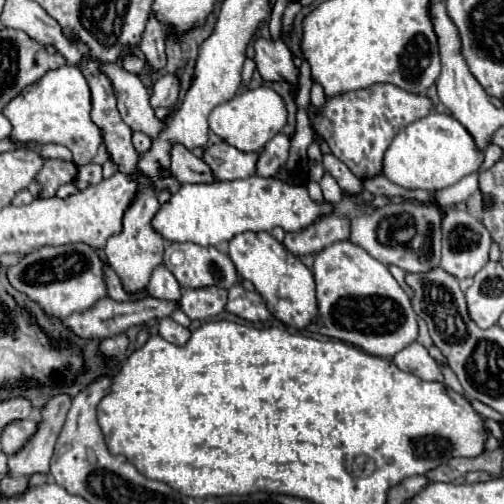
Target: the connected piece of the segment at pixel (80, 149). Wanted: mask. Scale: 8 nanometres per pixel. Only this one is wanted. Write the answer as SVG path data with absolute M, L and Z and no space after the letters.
M63 65L59 69L47 71L39 81L27 85L7 107L3 115L11 119L15 141L37 141L39 145L59 143L65 145L75 159L75 165L87 165L95 157L99 145L103 143L101 129L91 121L91 91L85 75L79 67Z

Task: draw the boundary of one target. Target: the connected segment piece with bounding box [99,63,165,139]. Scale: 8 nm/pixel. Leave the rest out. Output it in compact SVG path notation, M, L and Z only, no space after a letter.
M99 63L99 71L107 75L115 89L117 99L117 111L121 113L121 119L133 129L149 135L155 139L159 131L163 131L165 121L157 119L151 105L149 105L149 93L143 87L141 79L137 75L131 75L119 67L119 63Z

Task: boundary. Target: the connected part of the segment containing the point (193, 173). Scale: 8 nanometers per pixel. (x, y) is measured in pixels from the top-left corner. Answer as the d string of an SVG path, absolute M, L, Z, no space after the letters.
M173 147L171 149L171 173L181 183L213 183L215 177L209 169L209 165L195 157L191 151L185 147Z

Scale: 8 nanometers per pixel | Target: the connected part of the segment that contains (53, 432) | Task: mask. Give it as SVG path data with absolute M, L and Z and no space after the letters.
M59 393L59 395L53 395L45 407L41 409L41 421L39 421L39 427L37 427L37 433L33 437L29 437L29 441L13 455L9 455L9 475L3 479L1 483L1 493L5 497L11 497L11 495L17 495L21 491L27 489L27 481L33 473L49 473L49 461L53 457L53 447L55 447L55 441L59 437L59 431L65 423L65 415L71 407L71 397L67 393Z

